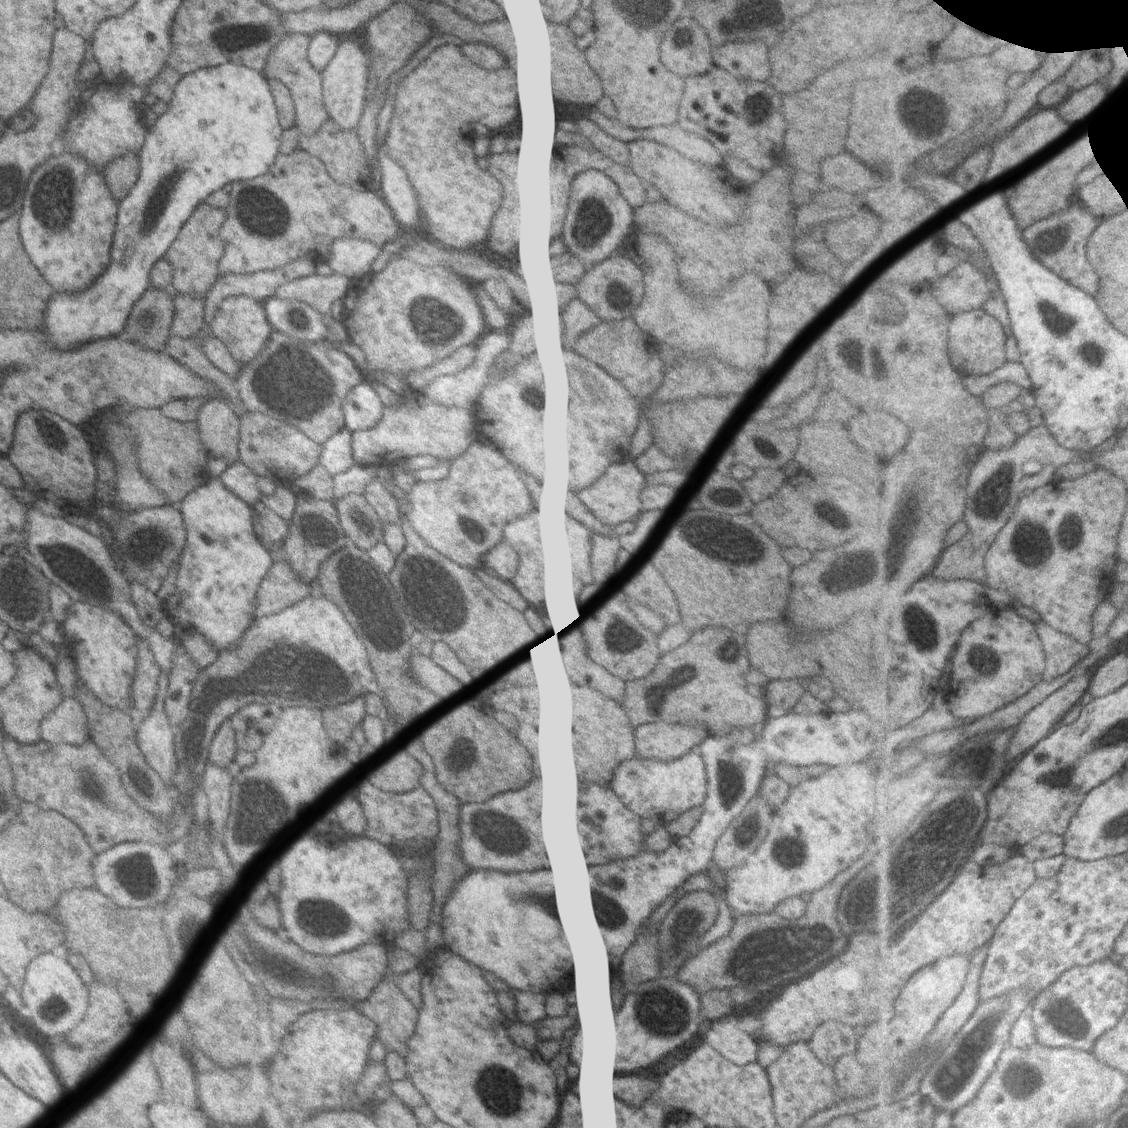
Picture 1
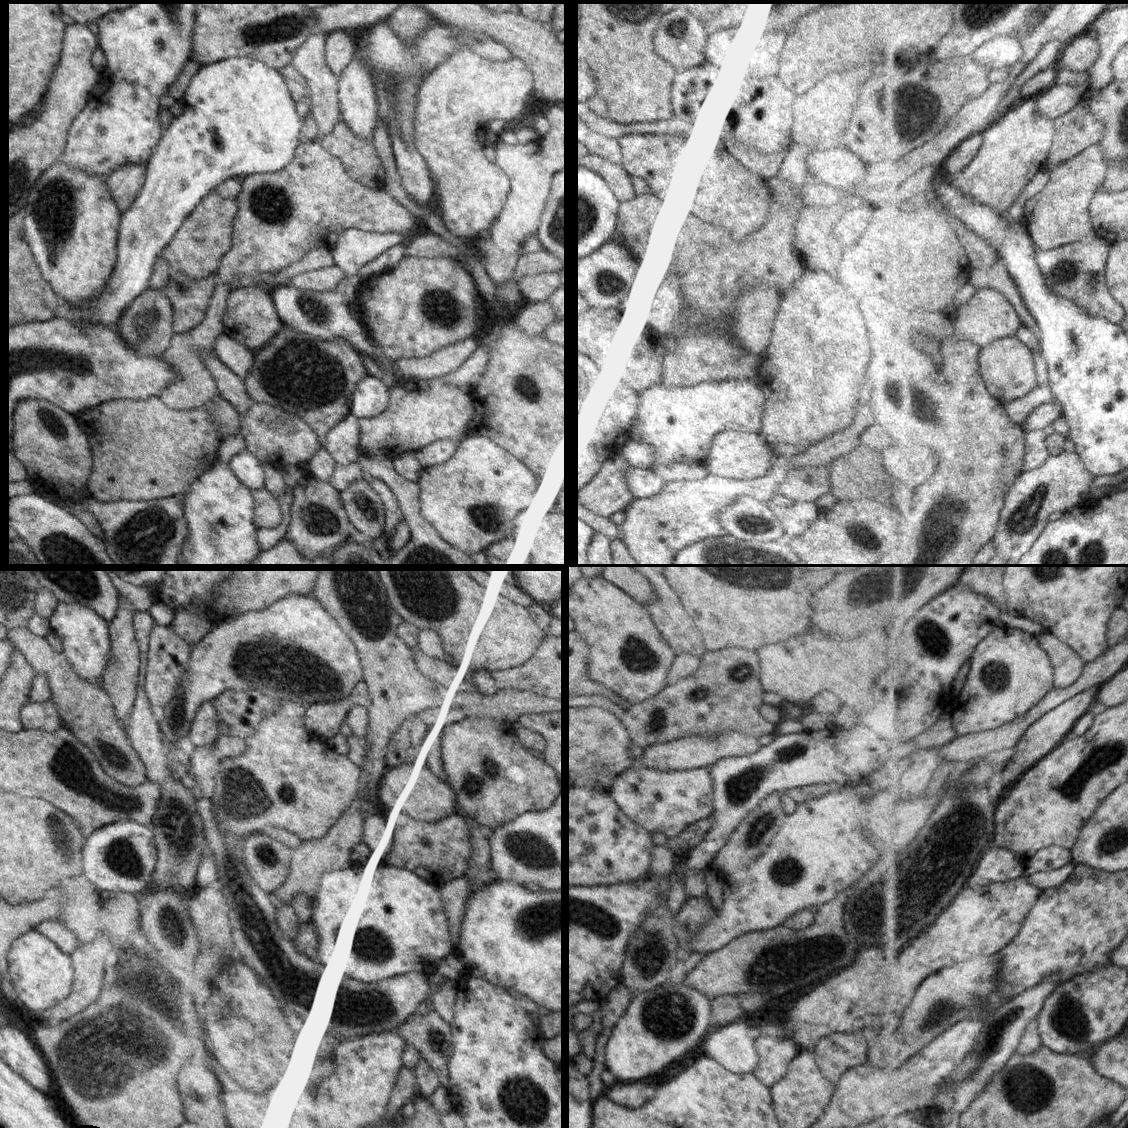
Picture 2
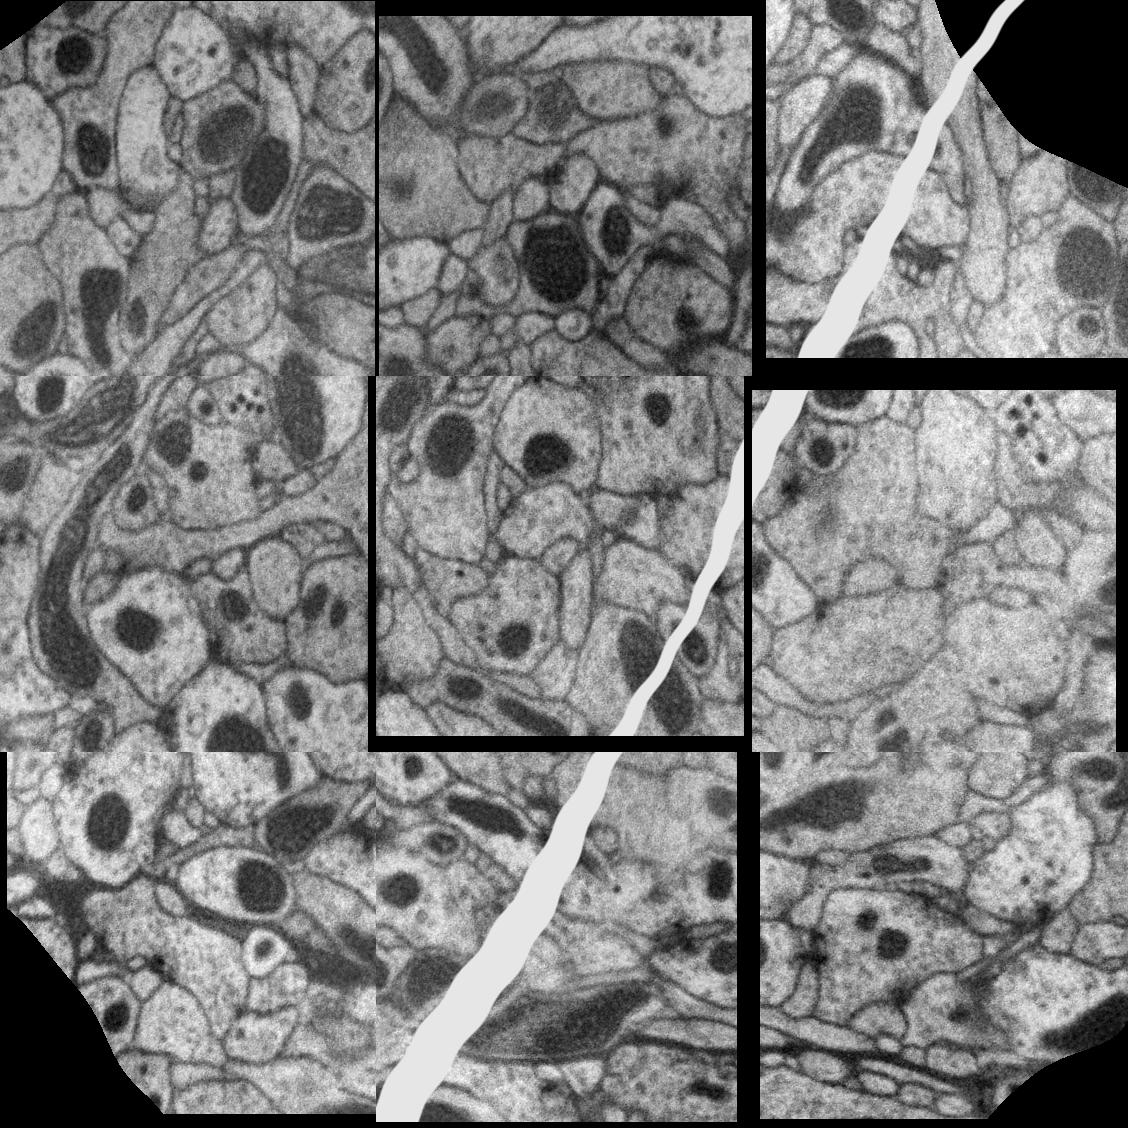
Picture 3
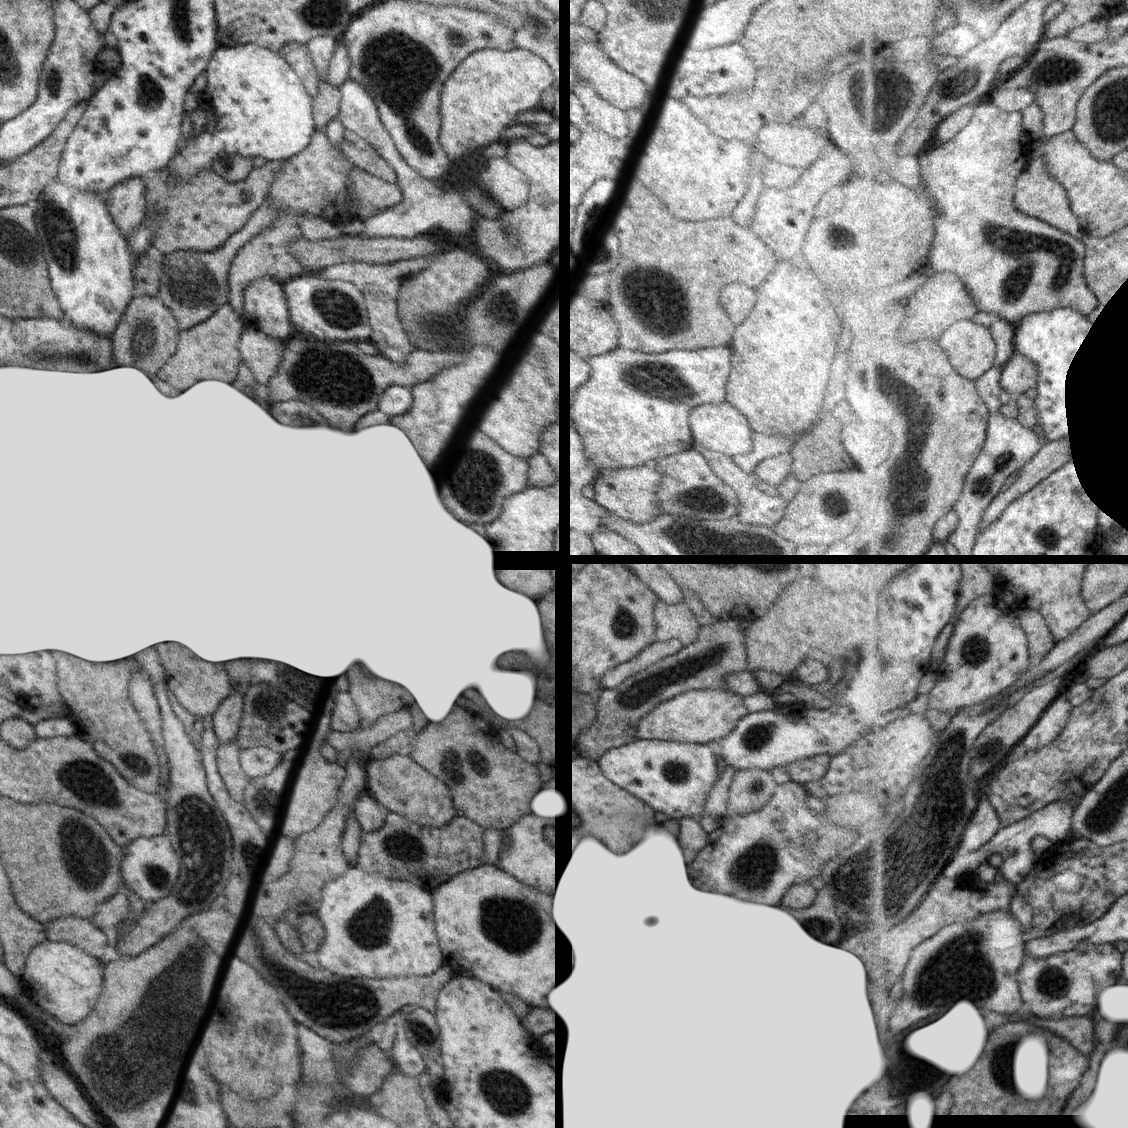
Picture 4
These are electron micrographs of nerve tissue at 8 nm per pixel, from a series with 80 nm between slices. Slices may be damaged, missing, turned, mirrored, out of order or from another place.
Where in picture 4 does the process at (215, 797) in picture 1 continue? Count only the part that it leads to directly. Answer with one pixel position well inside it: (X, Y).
(228, 755)

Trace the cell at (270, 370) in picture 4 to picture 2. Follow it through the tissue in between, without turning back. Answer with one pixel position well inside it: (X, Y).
(235, 357)

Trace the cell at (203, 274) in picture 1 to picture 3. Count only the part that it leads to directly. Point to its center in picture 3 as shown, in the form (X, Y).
(607, 91)

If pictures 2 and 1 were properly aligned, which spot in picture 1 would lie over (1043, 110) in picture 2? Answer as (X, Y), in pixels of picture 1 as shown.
(1056, 121)

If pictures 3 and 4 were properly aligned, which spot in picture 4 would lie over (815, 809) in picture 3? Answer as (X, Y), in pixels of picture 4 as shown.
(901, 512)

